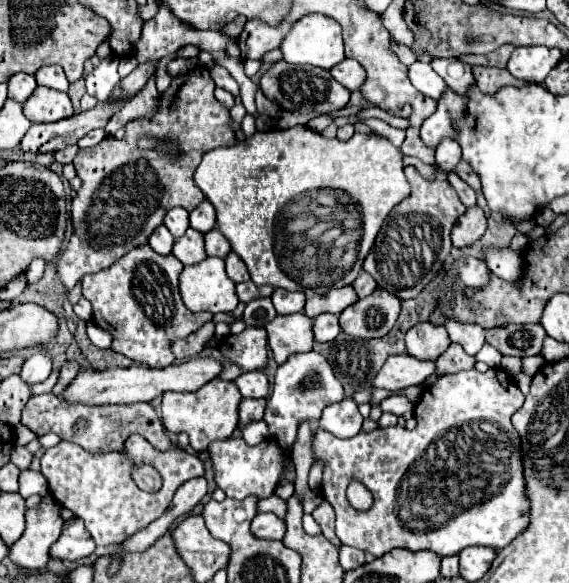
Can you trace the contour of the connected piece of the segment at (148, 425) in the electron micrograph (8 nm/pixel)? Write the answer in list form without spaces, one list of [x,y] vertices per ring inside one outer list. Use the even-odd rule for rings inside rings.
[[[41,394],[41,396],[31,396],[29,402],[23,408],[21,422],[33,430],[37,436],[55,432],[61,440],[69,440],[85,448],[87,452],[97,452],[97,454],[107,454],[113,450],[123,450],[123,442],[127,440],[129,434],[141,434],[145,436],[157,450],[169,450],[173,448],[173,442],[165,434],[163,422],[159,420],[157,412],[145,404],[131,404],[131,406],[117,406],[117,404],[107,404],[107,406],[81,406],[63,400],[63,396],[55,394]]]

